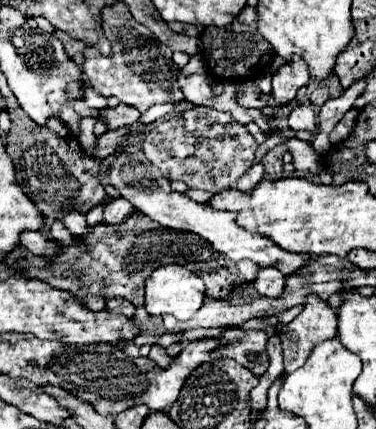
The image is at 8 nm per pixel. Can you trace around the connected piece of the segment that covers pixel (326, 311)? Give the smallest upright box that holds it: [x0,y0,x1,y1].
[279,295,337,373]

